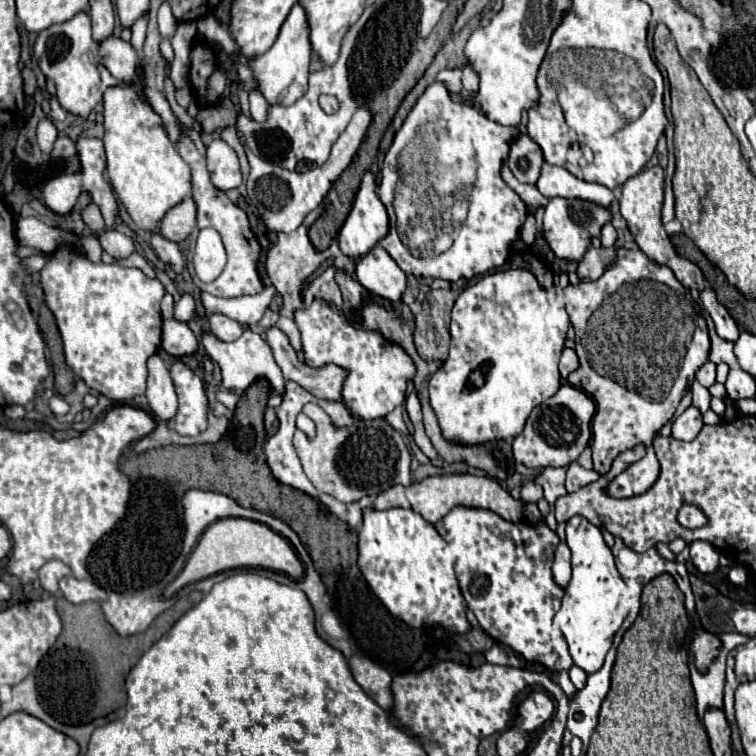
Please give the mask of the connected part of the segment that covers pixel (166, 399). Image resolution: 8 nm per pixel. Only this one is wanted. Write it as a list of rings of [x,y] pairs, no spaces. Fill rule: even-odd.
[[[158,354],[148,358],[146,398],[148,398],[152,412],[160,420],[168,422],[176,414],[178,402],[176,402],[176,392],[174,392],[174,384],[170,378],[170,370]]]

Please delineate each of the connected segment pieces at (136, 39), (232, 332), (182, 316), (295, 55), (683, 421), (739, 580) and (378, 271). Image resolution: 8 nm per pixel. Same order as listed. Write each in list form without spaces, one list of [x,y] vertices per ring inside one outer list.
[[[140,16],[134,26],[132,26],[132,40],[130,44],[140,52],[142,50],[142,44],[144,44],[144,38],[146,38],[146,24],[148,24],[148,16]]]
[[[212,314],[210,316],[210,330],[220,338],[220,340],[236,340],[240,334],[242,334],[242,326],[230,318],[230,316],[224,316],[224,314]]]
[[[182,294],[182,298],[176,302],[176,310],[174,310],[174,318],[180,322],[190,322],[190,320],[198,320],[198,312],[196,312],[196,300],[192,294]]]
[[[296,4],[290,10],[286,22],[280,28],[280,34],[278,34],[274,46],[266,54],[262,54],[262,56],[258,56],[254,60],[246,60],[240,54],[240,60],[246,62],[254,70],[254,76],[258,80],[258,88],[262,90],[262,94],[266,96],[266,100],[270,104],[274,104],[274,102],[278,102],[278,104],[292,104],[294,100],[298,100],[306,92],[310,58],[312,58],[310,24],[308,24],[308,14],[306,14],[306,10],[300,4]]]
[[[694,406],[686,408],[672,424],[672,436],[684,442],[692,442],[700,430],[702,430],[702,414]]]
[[[740,565],[730,568],[730,571],[728,572],[728,580],[730,580],[732,584],[736,584],[736,586],[744,586],[748,580],[748,572],[746,571],[746,568],[742,568]]]
[[[380,244],[356,260],[354,276],[366,290],[388,300],[400,300],[406,288],[406,274]]]

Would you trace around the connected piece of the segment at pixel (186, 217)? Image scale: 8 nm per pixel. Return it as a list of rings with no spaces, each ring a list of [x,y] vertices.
[[[192,196],[184,198],[180,204],[170,208],[160,222],[160,232],[164,238],[182,242],[196,228],[196,202]]]

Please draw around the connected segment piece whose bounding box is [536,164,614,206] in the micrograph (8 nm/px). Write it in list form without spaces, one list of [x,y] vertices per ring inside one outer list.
[[[552,164],[542,166],[542,174],[536,186],[544,196],[582,198],[582,200],[590,200],[596,204],[604,204],[604,206],[610,206],[610,202],[614,200],[614,194],[610,188],[580,180],[572,176],[566,168],[552,166]]]

